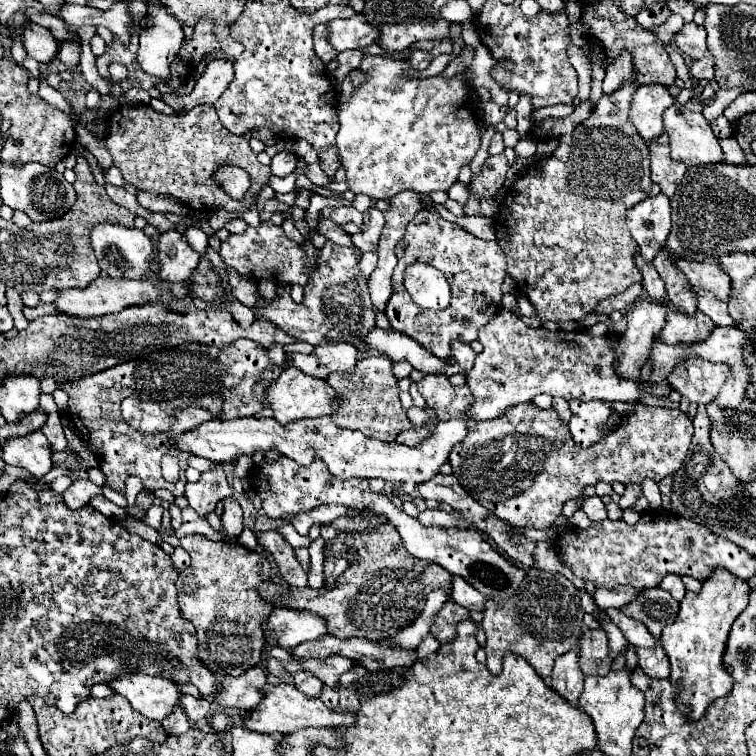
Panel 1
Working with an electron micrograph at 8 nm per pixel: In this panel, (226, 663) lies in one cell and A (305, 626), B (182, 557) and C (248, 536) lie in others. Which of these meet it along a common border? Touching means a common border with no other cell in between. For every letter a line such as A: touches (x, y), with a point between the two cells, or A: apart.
A: touches (266, 623)
B: touches (189, 556)
C: touches (244, 546)

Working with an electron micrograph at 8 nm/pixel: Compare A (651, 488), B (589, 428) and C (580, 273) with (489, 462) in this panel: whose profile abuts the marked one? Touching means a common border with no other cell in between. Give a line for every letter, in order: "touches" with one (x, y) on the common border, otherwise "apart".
A: touches (651, 478)
B: touches (579, 445)
C: apart

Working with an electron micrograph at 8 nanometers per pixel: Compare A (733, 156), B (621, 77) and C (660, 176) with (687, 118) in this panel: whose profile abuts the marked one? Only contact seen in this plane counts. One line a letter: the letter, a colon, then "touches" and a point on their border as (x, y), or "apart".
A: touches (722, 149)
B: apart
C: touches (674, 160)

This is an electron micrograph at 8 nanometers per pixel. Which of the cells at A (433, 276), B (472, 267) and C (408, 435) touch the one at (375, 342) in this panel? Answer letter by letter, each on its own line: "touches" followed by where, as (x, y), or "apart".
A: apart
B: touches (417, 342)
C: apart

